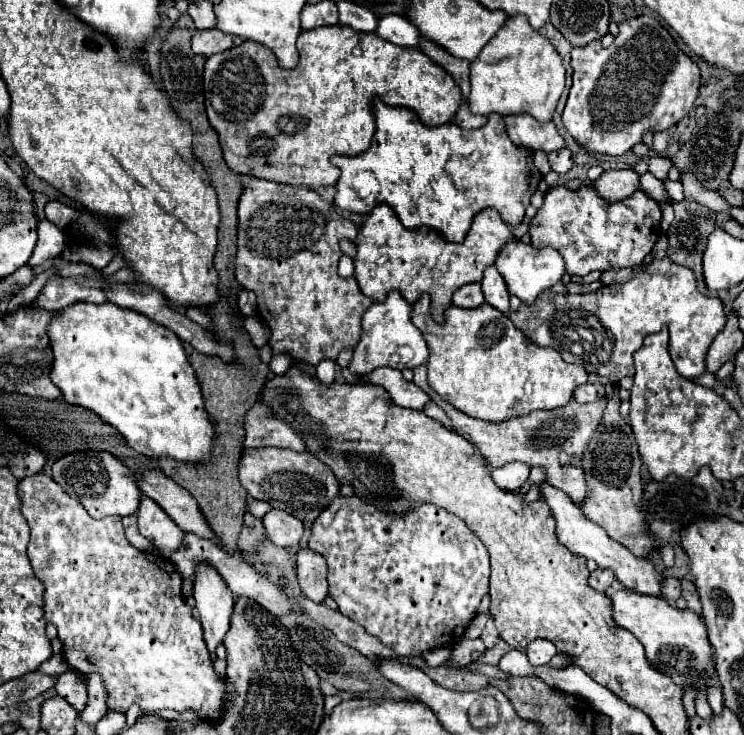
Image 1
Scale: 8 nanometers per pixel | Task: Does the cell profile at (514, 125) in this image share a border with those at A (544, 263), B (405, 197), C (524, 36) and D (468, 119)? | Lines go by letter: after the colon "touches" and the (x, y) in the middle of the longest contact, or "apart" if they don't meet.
A: apart
B: touches (512, 140)
C: touches (528, 115)
D: apart

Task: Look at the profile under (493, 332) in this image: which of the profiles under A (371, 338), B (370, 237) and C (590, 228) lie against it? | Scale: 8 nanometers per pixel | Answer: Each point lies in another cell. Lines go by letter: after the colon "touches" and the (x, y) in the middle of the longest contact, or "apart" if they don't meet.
A: touches (421, 334)
B: touches (430, 308)
C: apart

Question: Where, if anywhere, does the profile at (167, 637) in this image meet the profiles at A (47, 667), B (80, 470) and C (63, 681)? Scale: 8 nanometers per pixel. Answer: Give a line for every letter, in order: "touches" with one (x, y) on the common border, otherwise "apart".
A: touches (65, 661)
B: touches (81, 503)
C: touches (77, 673)

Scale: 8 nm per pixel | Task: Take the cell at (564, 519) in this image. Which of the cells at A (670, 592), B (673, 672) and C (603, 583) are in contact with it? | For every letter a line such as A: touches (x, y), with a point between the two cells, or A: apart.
A: touches (660, 586)
B: touches (641, 593)
C: touches (609, 570)

